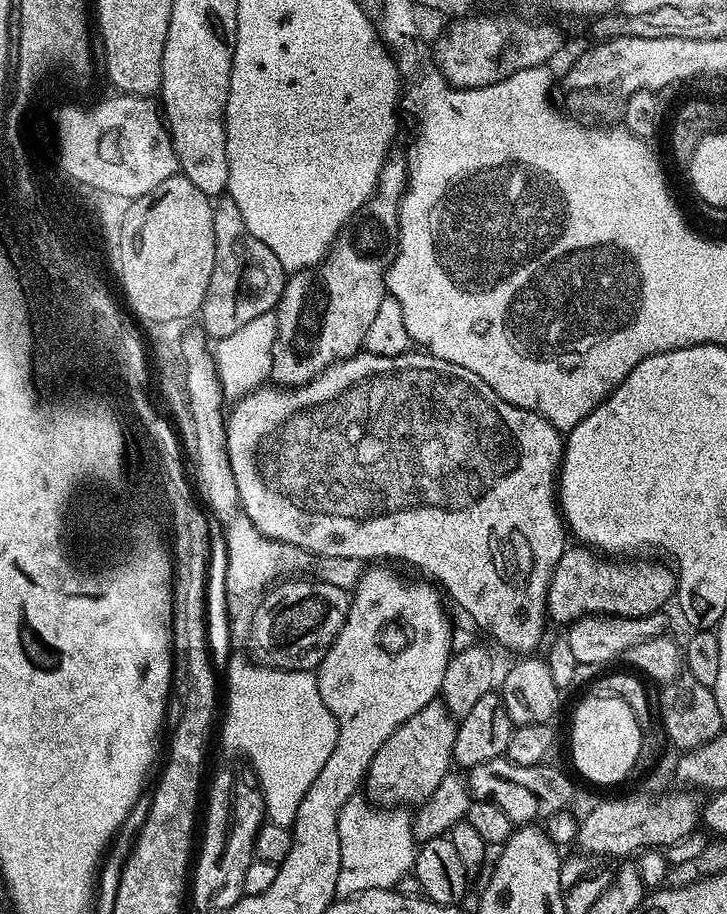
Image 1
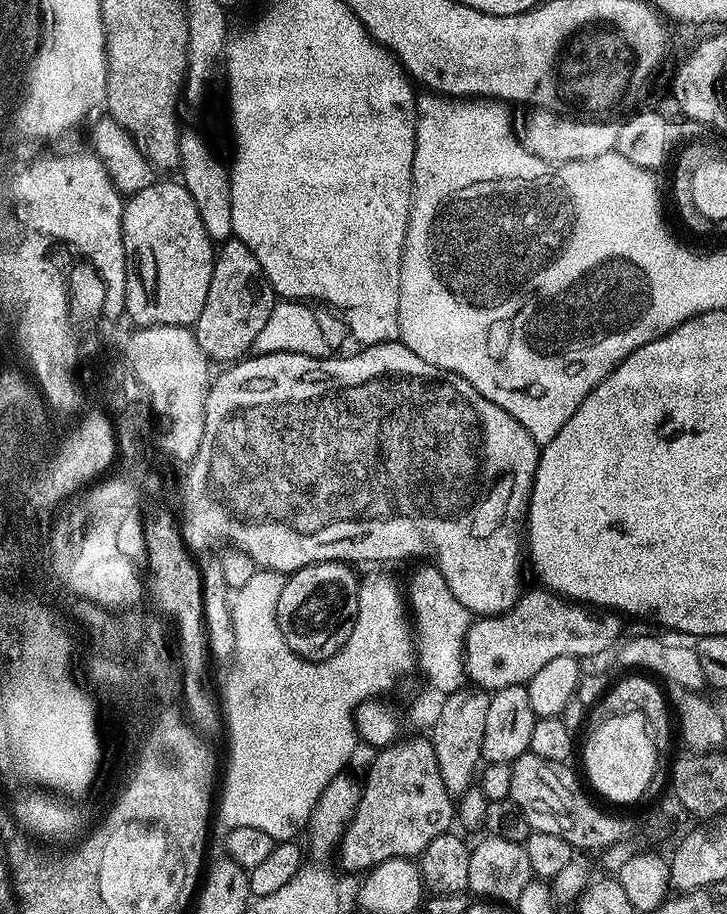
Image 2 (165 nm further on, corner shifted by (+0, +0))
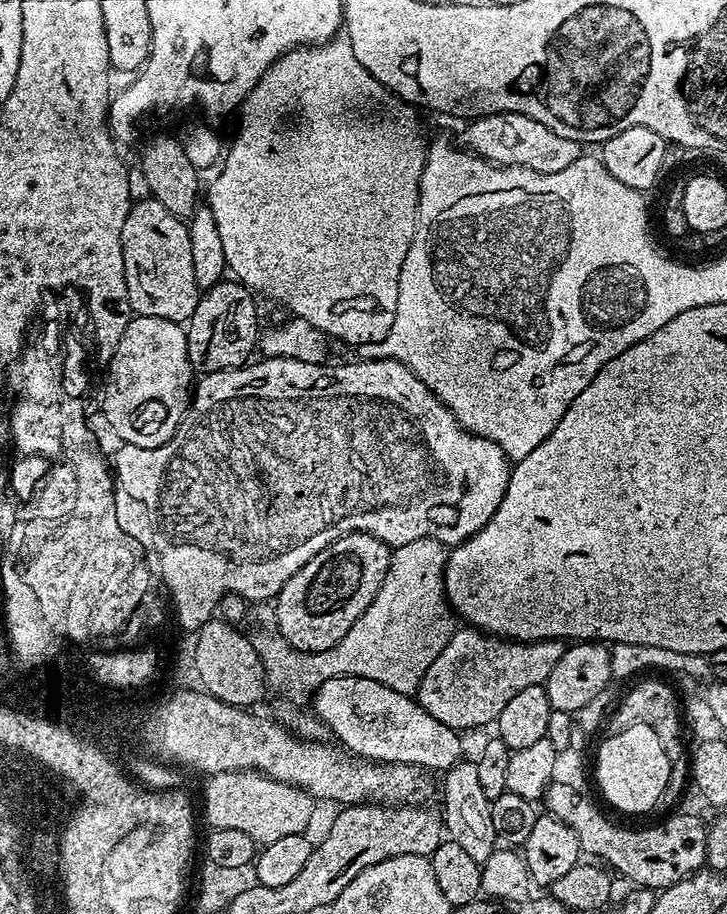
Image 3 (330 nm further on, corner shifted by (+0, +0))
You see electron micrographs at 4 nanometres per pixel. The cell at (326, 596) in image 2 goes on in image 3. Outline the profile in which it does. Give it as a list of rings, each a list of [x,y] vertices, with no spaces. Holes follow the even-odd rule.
[[[347,532],[345,536],[337,536],[335,542],[326,546],[306,566],[296,571],[282,586],[282,590],[274,597],[274,628],[280,633],[291,648],[299,652],[321,652],[330,650],[342,638],[346,638],[346,630],[358,622],[358,618],[374,602],[374,594],[382,586],[382,578],[390,566],[392,549],[365,532]]]

